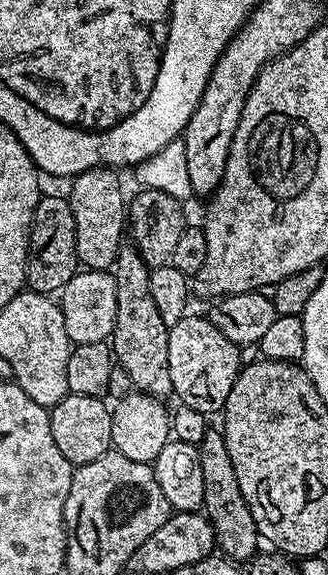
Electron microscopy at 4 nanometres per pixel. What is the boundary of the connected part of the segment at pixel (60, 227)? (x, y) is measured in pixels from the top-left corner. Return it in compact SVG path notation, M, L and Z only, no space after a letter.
M51 194L40 197L31 221L31 235L27 245L26 289L35 293L55 296L81 267L77 256L77 223L73 221L73 208L66 197Z

